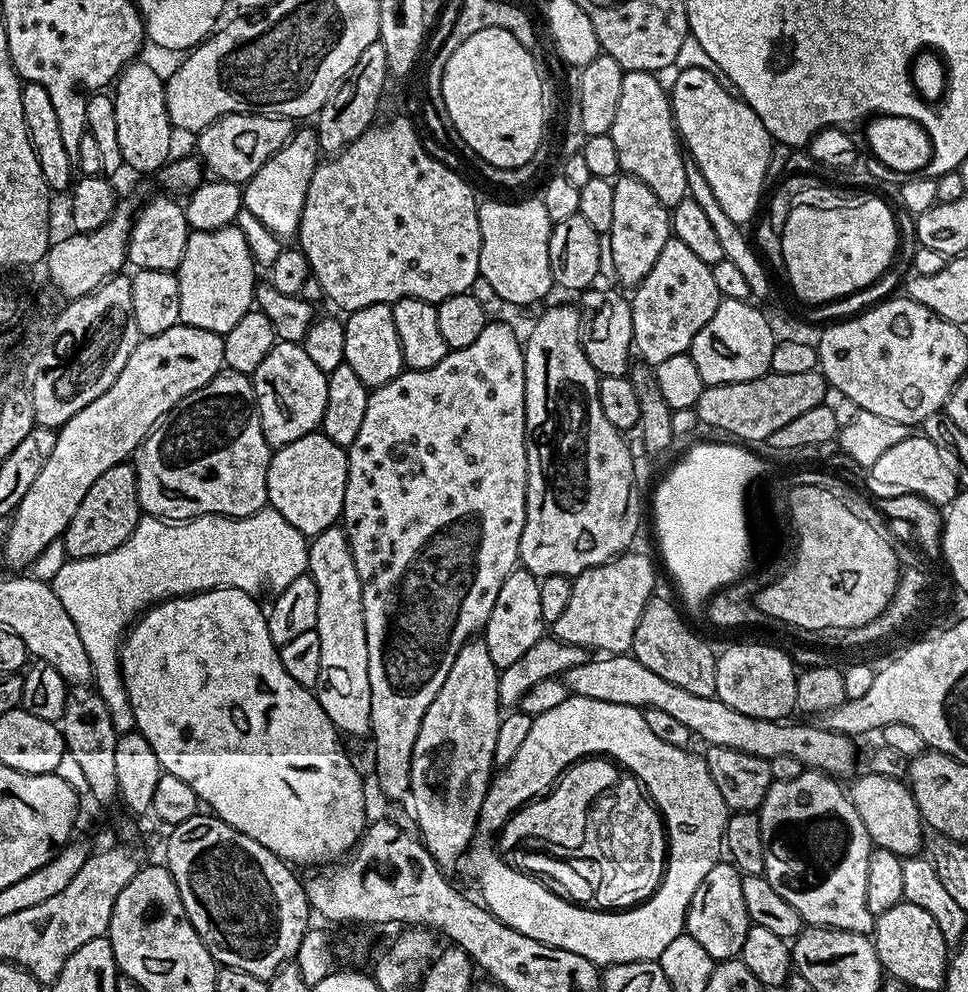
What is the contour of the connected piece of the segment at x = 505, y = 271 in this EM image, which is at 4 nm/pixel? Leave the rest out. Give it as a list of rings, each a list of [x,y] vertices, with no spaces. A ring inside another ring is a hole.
[[[481,199],[476,213],[480,227],[480,276],[494,286],[495,293],[501,295],[505,305],[536,304],[548,291],[553,291],[550,274],[550,234],[553,223],[540,199],[520,200],[517,204],[507,204],[504,200]]]

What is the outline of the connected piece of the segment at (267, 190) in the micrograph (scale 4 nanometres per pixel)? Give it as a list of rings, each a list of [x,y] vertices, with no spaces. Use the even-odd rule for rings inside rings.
[[[311,127],[297,129],[274,155],[268,159],[258,173],[243,187],[243,207],[254,214],[267,229],[279,239],[295,237],[300,228],[302,206],[305,205],[306,190],[320,158],[316,130]]]

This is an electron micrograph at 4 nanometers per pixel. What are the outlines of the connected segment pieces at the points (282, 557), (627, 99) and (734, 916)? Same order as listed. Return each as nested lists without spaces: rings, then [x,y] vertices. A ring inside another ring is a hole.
[[[266,506],[261,512],[239,518],[234,516],[195,516],[194,519],[183,522],[169,522],[161,520],[159,516],[144,514],[141,515],[140,521],[134,526],[130,538],[126,538],[126,542],[122,542],[122,546],[110,550],[110,554],[98,554],[94,558],[82,558],[81,560],[68,558],[50,583],[54,594],[58,594],[58,602],[62,602],[62,606],[66,606],[66,614],[70,614],[70,618],[74,618],[74,626],[78,626],[78,634],[82,637],[82,644],[86,646],[86,652],[90,654],[94,691],[97,696],[102,698],[102,702],[106,702],[106,710],[110,710],[110,722],[114,722],[114,730],[119,734],[133,731],[136,726],[134,710],[130,706],[130,698],[124,685],[124,676],[120,672],[120,646],[128,629],[132,627],[137,617],[147,612],[153,604],[160,603],[161,600],[171,600],[174,596],[190,596],[198,592],[208,592],[212,588],[237,588],[243,592],[260,594],[260,591],[269,584],[273,593],[281,592],[283,588],[290,586],[290,582],[294,582],[294,578],[307,573],[308,546],[309,541],[302,533],[294,530],[294,526],[290,526],[290,522],[286,522],[286,518],[282,518],[282,514],[278,514],[272,507]]]
[[[625,72],[622,78],[622,98],[618,98],[618,114],[614,114],[614,126],[610,135],[618,150],[620,172],[638,178],[654,190],[654,198],[671,210],[688,196],[686,182],[686,156],[676,131],[676,121],[672,119],[672,102],[667,87],[660,85],[661,77],[651,72]]]
[[[718,862],[710,874],[702,878],[702,886],[698,886],[690,902],[686,921],[687,935],[692,936],[694,942],[706,950],[706,954],[710,954],[713,962],[719,962],[739,957],[749,927],[746,898],[742,898],[742,873],[731,862]]]

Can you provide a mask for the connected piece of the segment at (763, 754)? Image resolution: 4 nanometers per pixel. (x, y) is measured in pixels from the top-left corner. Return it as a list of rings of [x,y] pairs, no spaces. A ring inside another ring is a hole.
[[[600,654],[588,659],[582,666],[574,666],[562,674],[569,693],[582,698],[594,698],[594,702],[614,702],[631,708],[653,708],[678,718],[697,741],[705,740],[708,746],[730,746],[730,750],[742,750],[742,754],[754,754],[771,762],[779,755],[789,755],[805,767],[819,770],[831,776],[844,776],[856,764],[855,739],[849,734],[824,729],[819,724],[792,724],[782,720],[750,718],[750,714],[738,714],[726,702],[713,696],[699,696],[675,685],[636,660],[632,654]]]

